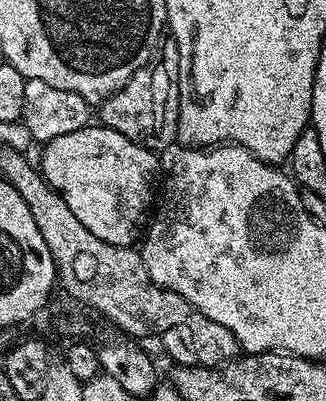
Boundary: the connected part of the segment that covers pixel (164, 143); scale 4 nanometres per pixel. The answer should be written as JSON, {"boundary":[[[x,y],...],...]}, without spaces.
{"boundary":[[[154,62],[152,65],[146,65],[136,71],[111,97],[107,97],[99,104],[101,111],[100,126],[110,127],[116,133],[130,138],[151,152],[161,153],[164,147],[169,147],[177,139],[176,126],[161,127],[164,125],[165,106],[170,106],[171,92],[175,87],[175,79],[163,64]]]}

